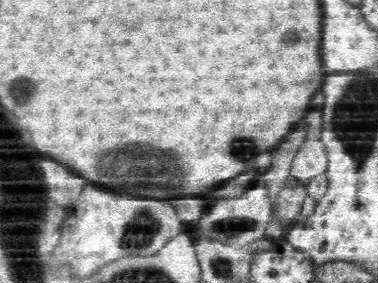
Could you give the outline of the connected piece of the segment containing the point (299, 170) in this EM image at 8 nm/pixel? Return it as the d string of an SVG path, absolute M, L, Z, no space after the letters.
M306 139L290 164L290 176L306 184L313 176L327 172L327 154L321 139Z

